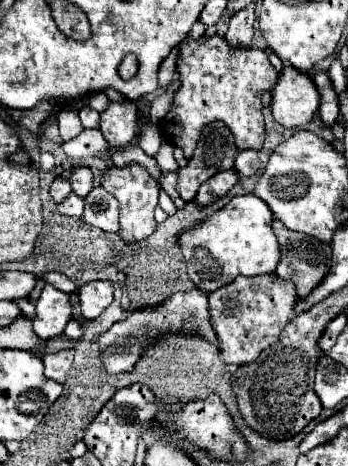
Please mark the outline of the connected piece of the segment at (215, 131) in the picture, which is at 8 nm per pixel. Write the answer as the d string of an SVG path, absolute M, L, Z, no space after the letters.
M212 121L202 129L198 147L186 167L178 169L178 193L184 201L192 201L198 187L214 173L232 169L238 147L232 131L222 121Z

